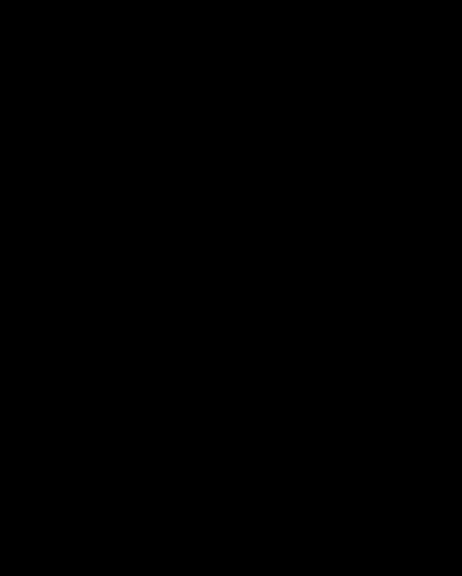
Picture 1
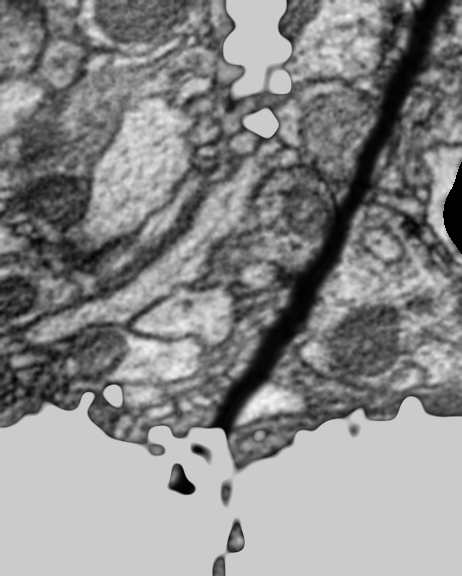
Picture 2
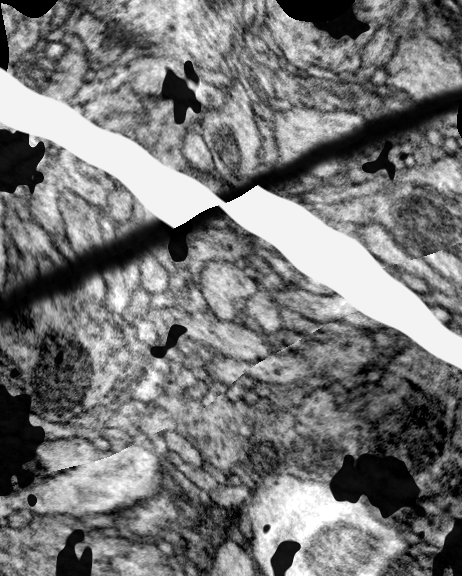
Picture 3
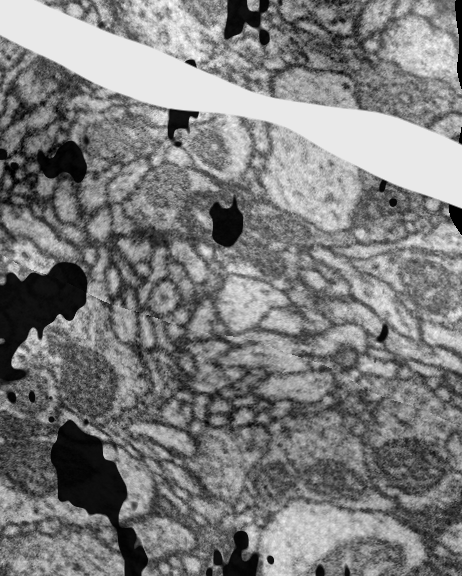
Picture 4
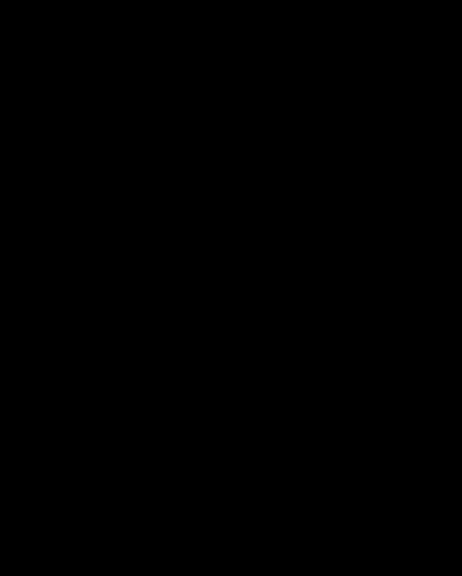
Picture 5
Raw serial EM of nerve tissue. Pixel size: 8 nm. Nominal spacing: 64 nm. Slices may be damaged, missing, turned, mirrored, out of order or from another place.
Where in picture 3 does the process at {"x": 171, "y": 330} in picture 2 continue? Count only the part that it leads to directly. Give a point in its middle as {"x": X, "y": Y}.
{"x": 224, "y": 282}

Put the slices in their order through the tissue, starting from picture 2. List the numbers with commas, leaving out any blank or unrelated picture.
2, 4, 3

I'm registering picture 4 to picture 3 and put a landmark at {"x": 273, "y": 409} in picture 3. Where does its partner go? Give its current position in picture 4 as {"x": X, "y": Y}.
{"x": 285, "y": 428}

